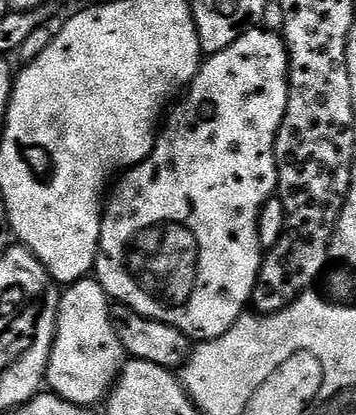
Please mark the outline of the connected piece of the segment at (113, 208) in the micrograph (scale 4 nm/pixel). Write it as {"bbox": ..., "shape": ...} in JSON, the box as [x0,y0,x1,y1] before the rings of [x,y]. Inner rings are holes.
{"bbox":[95,29,289,341],"shape":[[[273,29],[246,31],[230,47],[223,49],[217,55],[208,56],[202,62],[200,71],[193,78],[184,95],[185,100],[177,108],[174,106],[168,112],[163,126],[153,140],[153,148],[148,157],[124,172],[108,192],[101,216],[101,240],[97,246],[95,278],[99,285],[103,285],[110,300],[116,301],[120,306],[135,309],[135,313],[159,321],[163,325],[171,325],[191,341],[204,341],[223,337],[223,333],[227,333],[227,329],[235,325],[237,318],[246,314],[261,272],[263,248],[257,232],[257,214],[267,200],[274,198],[277,189],[275,141],[279,133],[279,125],[283,121],[283,113],[287,109],[289,96],[289,51],[285,48],[284,38]]]}

